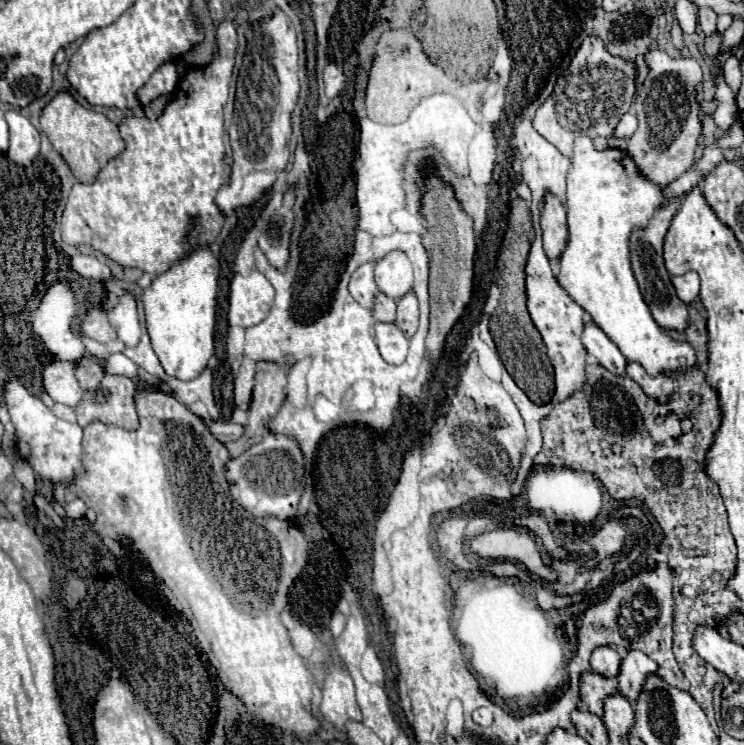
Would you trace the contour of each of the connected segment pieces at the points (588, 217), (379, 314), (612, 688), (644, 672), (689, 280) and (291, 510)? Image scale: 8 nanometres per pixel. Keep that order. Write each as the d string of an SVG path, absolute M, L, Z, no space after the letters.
M578 137L574 143L574 157L572 167L568 173L568 229L570 229L570 243L566 251L562 253L558 261L558 281L568 291L568 295L594 319L594 323L608 335L608 339L622 351L622 355L628 361L640 363L646 373L668 373L672 371L682 373L688 371L692 365L696 365L696 351L692 343L684 339L674 339L664 327L660 327L640 289L634 279L634 273L630 269L628 259L628 237L634 227L646 227L654 209L662 203L662 195L658 191L658 185L648 181L638 173L638 167L628 157L628 153L620 149L604 149L596 151L592 147L592 139Z
M378 293L372 315L374 315L376 321L394 323L394 321L396 321L396 301L390 299L390 297L386 297L384 293Z
M584 673L580 679L580 697L584 707L588 707L590 713L602 717L604 715L604 697L612 697L612 693L618 693L616 679L606 679L598 673Z
M628 651L628 657L620 665L620 675L618 675L618 685L620 693L628 697L628 701L636 701L640 695L640 689L644 689L644 681L648 675L656 675L658 665L644 653L640 651Z
M688 271L686 275L680 275L680 277L672 277L672 283L676 287L676 293L678 297L684 301L684 303L692 303L698 293L700 293L700 283L698 283L698 273L692 273Z
M268 433L258 445L228 461L226 477L230 481L232 497L252 515L278 517L282 521L294 521L298 517L298 505L306 489L306 473L304 453L294 437Z

